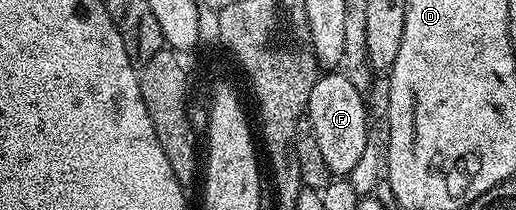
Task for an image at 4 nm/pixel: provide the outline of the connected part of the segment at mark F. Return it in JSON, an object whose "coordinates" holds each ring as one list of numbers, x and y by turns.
{"coordinates":[[329,71,322,74,311,89,306,118,308,128,319,143,319,152,327,162,330,174,349,175,349,172,365,157,365,148,369,145,369,121,363,101,362,90,341,71]]}

